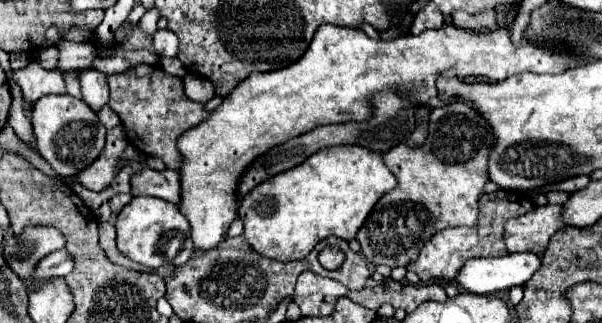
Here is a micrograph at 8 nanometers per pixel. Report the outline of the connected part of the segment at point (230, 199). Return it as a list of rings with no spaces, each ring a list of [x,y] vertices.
[[[324,24],[296,64],[278,68],[278,72],[252,72],[210,118],[178,138],[178,152],[184,158],[178,168],[182,176],[182,204],[178,208],[190,222],[192,242],[198,250],[210,250],[222,242],[224,232],[238,216],[238,180],[252,160],[316,126],[368,120],[372,116],[370,96],[378,90],[396,88],[422,106],[438,94],[436,78],[440,76],[486,76],[498,82],[524,70],[560,74],[568,64],[574,64],[574,56],[562,48],[548,50],[528,42],[514,48],[508,28],[472,32],[444,24],[440,30],[426,30],[418,36],[372,40],[362,30]]]

